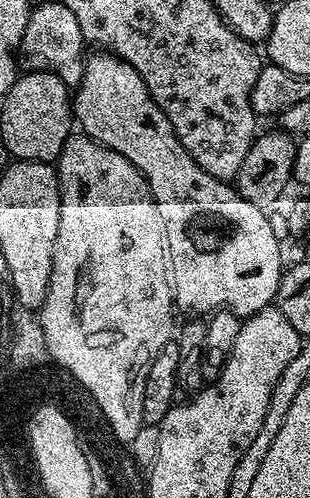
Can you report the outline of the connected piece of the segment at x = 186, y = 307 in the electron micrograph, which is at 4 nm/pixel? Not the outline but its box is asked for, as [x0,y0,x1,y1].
[74,53,286,317]

